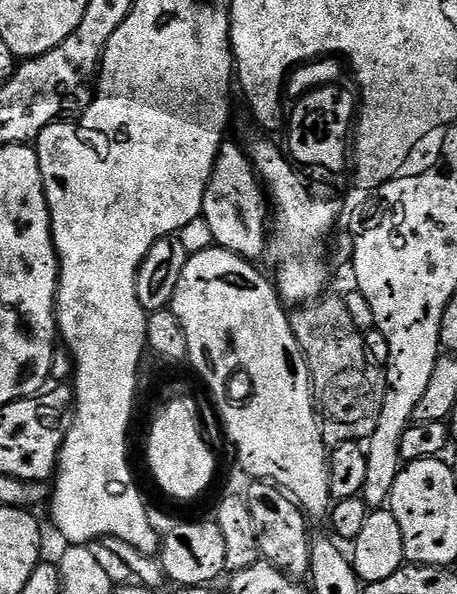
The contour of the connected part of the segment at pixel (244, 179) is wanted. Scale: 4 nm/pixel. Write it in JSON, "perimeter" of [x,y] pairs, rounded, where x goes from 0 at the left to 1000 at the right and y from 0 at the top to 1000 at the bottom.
{"perimeter":[[[508,236],[481,244],[438,359],[451,377],[460,377],[460,391],[468,391],[468,409],[479,419],[501,421],[523,434],[545,438],[562,438],[575,431],[578,419],[589,419],[591,354],[582,345],[582,322],[536,247],[532,253]]]}

